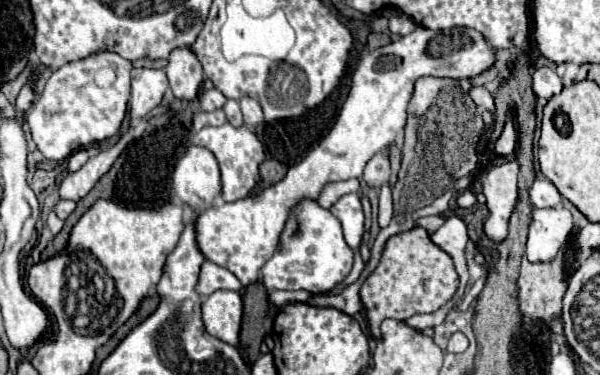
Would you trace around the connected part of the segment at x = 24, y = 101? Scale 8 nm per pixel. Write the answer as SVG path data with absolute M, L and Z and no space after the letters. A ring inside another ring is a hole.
M25 85L25 87L21 89L19 97L17 97L17 107L19 107L19 109L29 109L29 105L31 105L33 99L35 99L33 87L31 87L31 85Z

